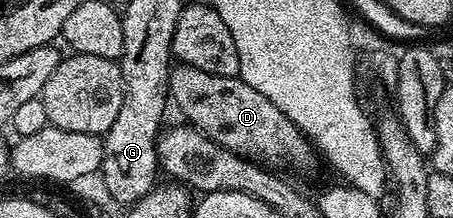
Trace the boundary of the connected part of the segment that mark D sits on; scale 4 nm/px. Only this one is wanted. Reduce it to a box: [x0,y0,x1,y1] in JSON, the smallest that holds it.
[169,63,316,170]

